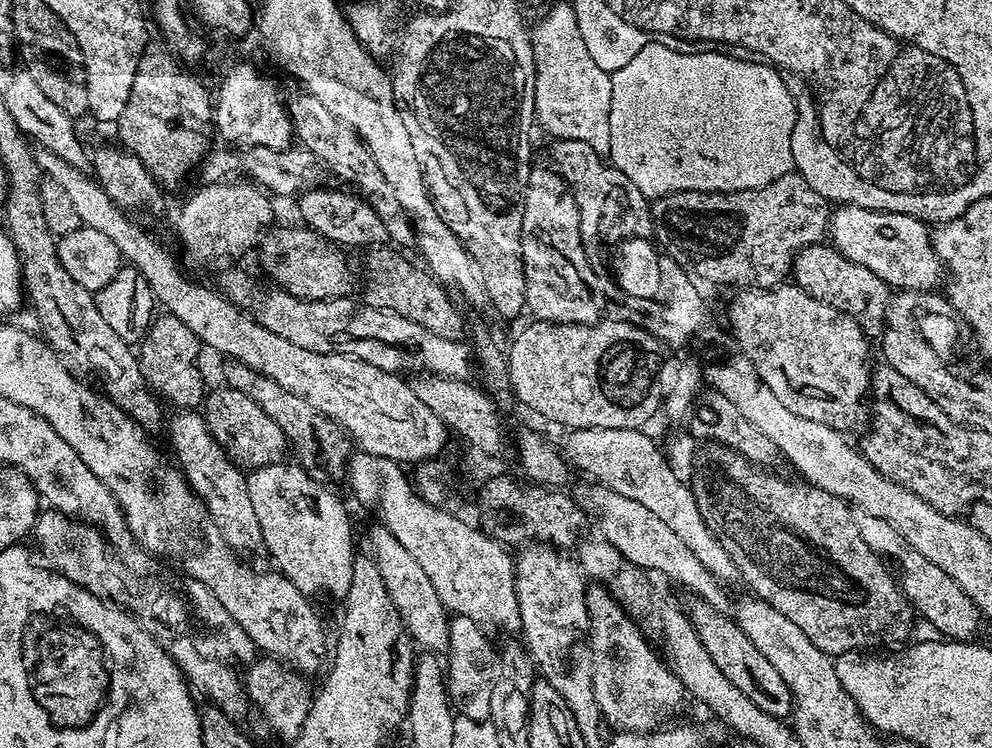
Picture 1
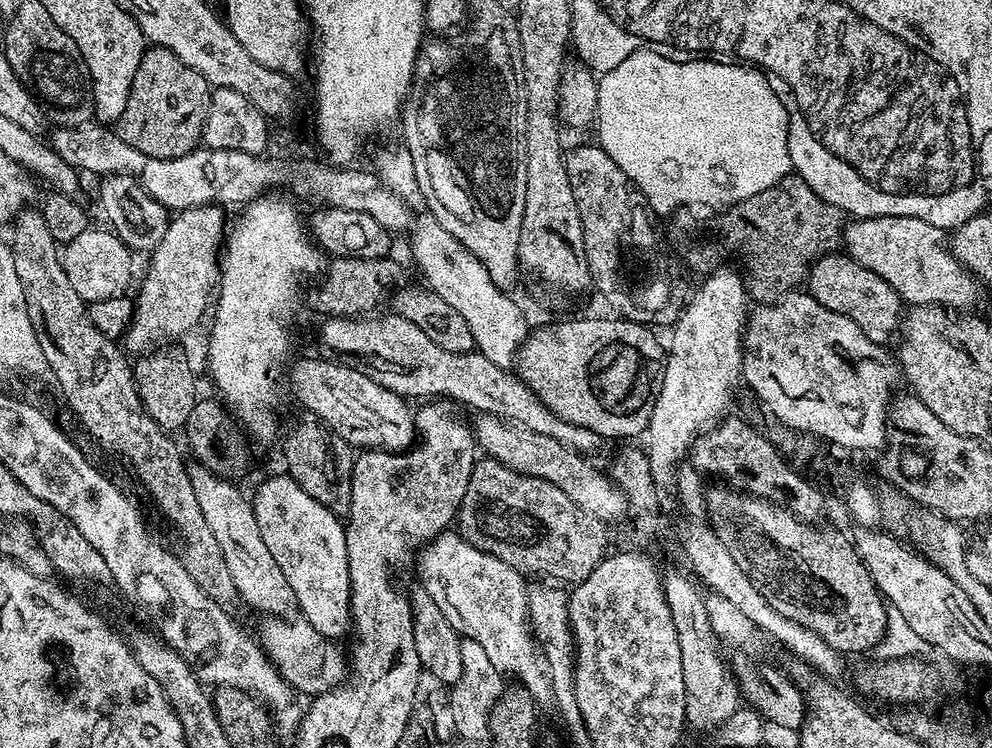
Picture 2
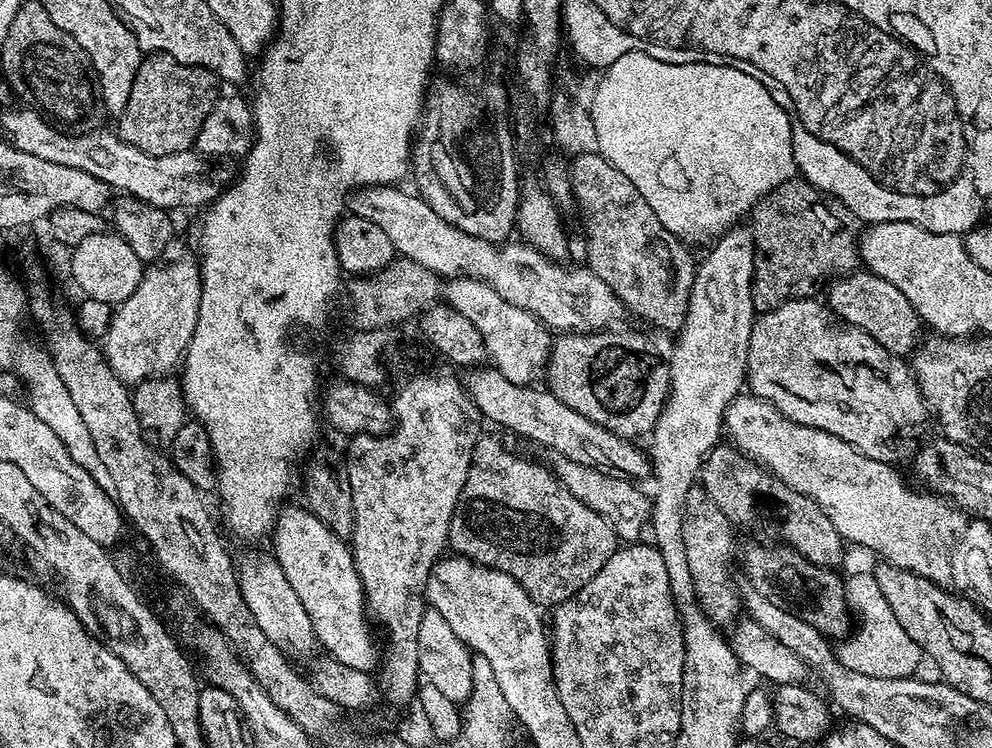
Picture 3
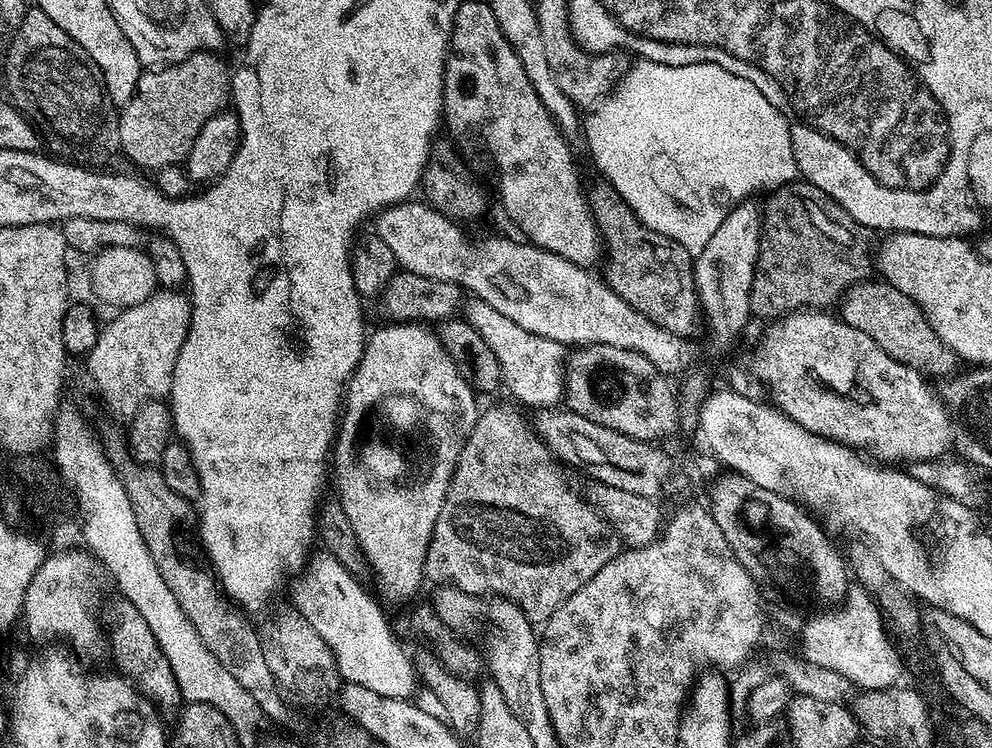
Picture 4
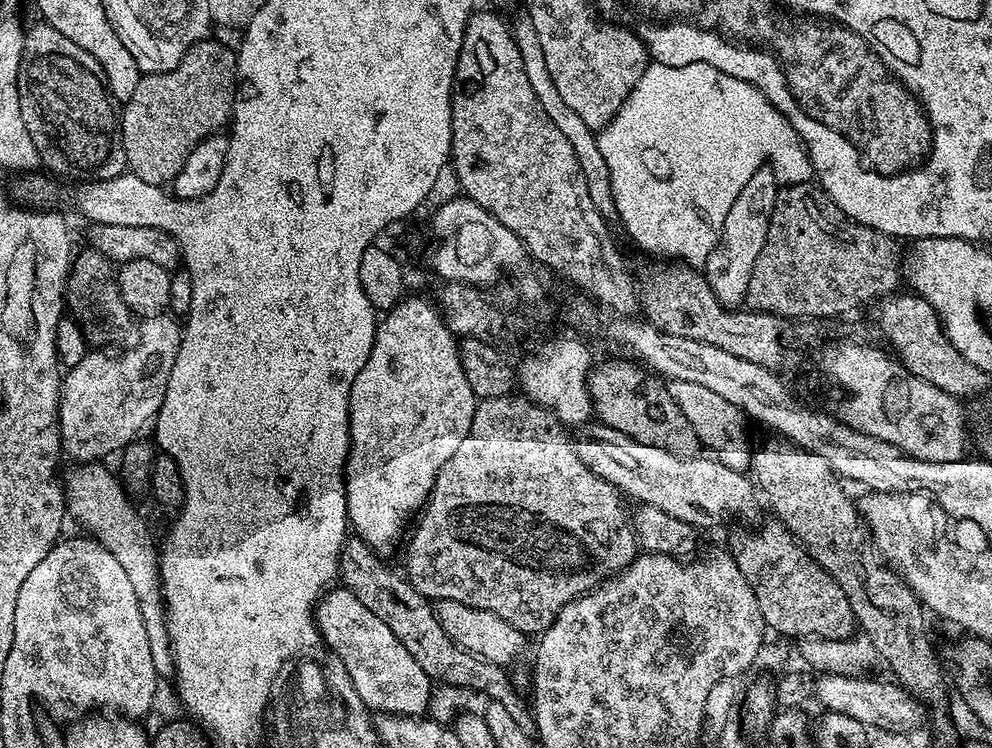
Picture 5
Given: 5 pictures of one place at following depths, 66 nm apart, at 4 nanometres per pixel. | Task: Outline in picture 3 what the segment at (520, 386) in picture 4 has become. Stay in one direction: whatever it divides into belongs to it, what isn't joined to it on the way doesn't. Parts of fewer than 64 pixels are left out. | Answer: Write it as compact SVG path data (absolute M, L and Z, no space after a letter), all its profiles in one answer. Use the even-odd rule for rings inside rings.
M453 277L449 279L442 288L443 299L458 310L464 318L469 319L483 338L487 352L493 367L497 368L504 378L514 382L515 385L531 385L539 375L543 375L547 367L548 356L551 352L552 336L543 324L536 317L530 315L528 311L520 307L510 305L497 291L494 291L489 284L483 283L472 277Z

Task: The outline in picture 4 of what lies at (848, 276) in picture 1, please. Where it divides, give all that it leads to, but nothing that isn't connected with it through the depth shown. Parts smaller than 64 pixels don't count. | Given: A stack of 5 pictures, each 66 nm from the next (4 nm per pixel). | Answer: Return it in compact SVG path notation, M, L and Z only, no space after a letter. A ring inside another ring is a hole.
M869 278L861 284L855 284L850 291L844 293L839 308L839 315L847 324L854 326L854 330L870 334L870 338L874 338L874 342L878 342L878 346L890 354L890 358L916 369L925 377L948 378L957 371L956 353L942 342L942 338L938 338L938 334L934 334L926 314L922 314L922 310L913 300L906 298L902 290L894 290L894 286L885 284L883 279Z

